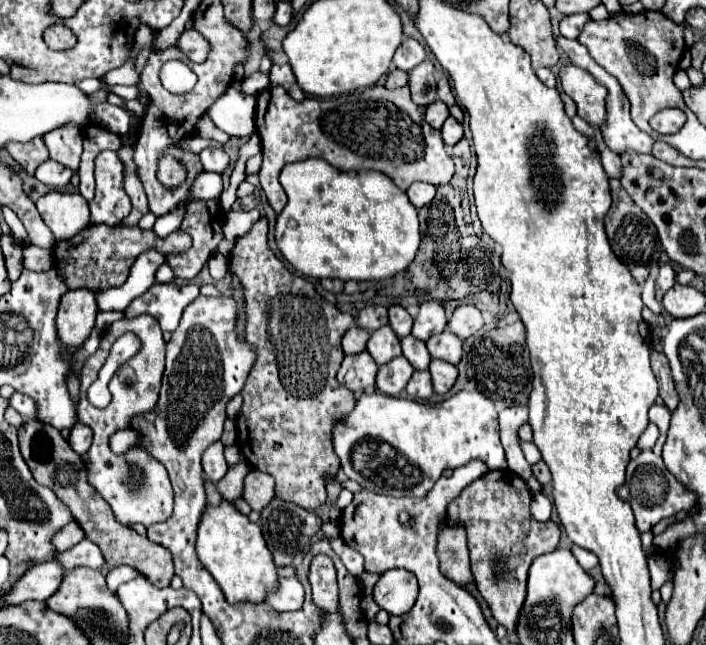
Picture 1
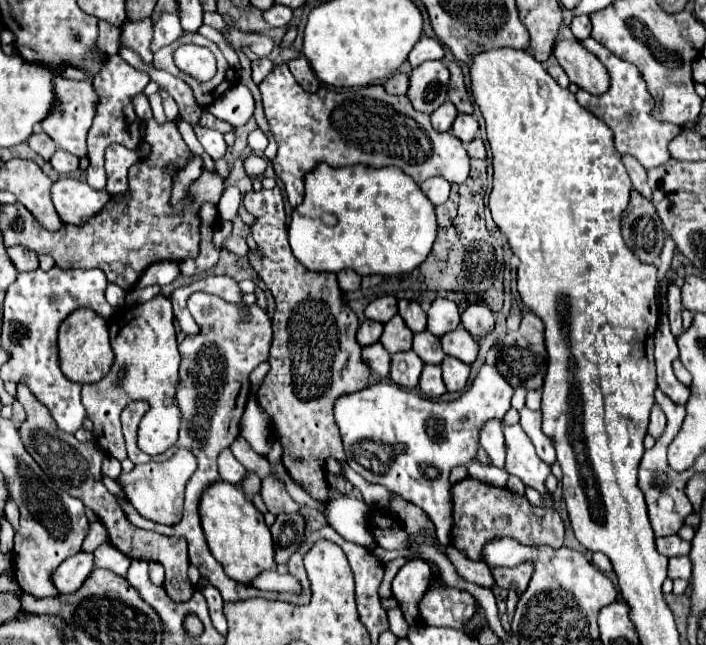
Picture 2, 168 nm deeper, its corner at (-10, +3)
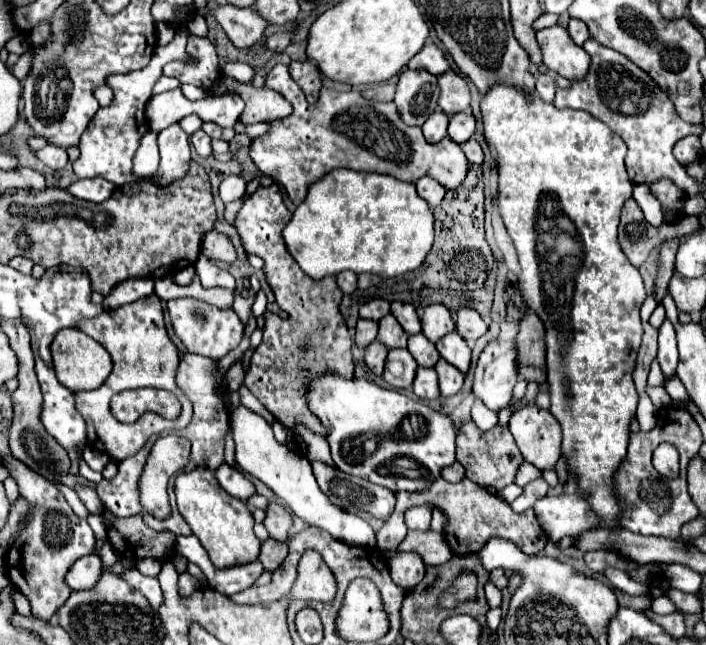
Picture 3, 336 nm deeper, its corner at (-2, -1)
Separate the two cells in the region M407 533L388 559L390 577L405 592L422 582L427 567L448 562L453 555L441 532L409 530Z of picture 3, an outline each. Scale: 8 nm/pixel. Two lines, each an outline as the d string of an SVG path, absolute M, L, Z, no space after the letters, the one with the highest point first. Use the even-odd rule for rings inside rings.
M409 530L395 553L412 552L422 557L426 567L441 565L452 558L453 552L441 532Z
M391 553L388 559L390 577L405 592L418 586L426 575L427 567L419 554Z

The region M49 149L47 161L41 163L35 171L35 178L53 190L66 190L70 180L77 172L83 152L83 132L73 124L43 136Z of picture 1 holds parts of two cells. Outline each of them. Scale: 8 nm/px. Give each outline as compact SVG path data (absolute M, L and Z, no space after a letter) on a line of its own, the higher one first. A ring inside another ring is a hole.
M68 124L65 128L46 133L43 139L49 149L50 159L77 172L83 152L83 132L73 124Z
M48 159L41 163L35 171L35 178L40 183L51 187L53 190L66 190L70 187L70 180L75 174L74 170L61 165L52 159Z

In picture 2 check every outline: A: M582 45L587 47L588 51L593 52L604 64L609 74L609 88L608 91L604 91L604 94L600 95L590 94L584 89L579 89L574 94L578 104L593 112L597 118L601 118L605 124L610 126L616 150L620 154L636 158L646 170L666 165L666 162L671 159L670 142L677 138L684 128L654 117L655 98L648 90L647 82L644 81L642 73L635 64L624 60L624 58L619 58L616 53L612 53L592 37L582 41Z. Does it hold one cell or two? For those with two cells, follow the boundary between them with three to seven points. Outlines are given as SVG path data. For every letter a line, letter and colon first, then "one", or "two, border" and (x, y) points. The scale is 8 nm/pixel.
A: one

